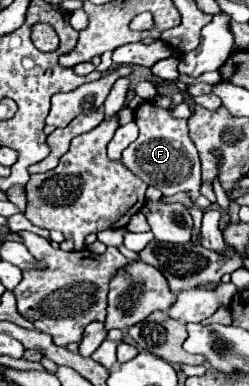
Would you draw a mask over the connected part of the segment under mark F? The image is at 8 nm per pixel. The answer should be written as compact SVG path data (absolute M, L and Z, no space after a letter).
M148 100L136 108L136 124L140 128L140 136L122 152L122 162L134 174L142 176L142 180L160 188L164 196L188 192L198 208L208 208L210 202L200 194L200 156L194 142L188 136L186 120L172 118L170 110L158 108L154 102Z

